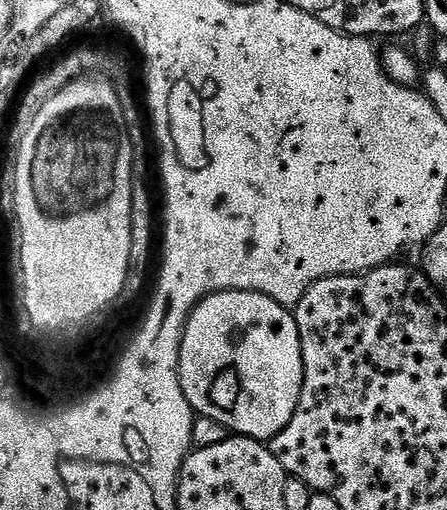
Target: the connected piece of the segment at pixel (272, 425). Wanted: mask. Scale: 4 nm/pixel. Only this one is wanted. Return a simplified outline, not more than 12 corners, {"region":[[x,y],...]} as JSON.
{"region":[[208,295],[181,342],[198,416],[268,441],[303,389],[294,312]]}

